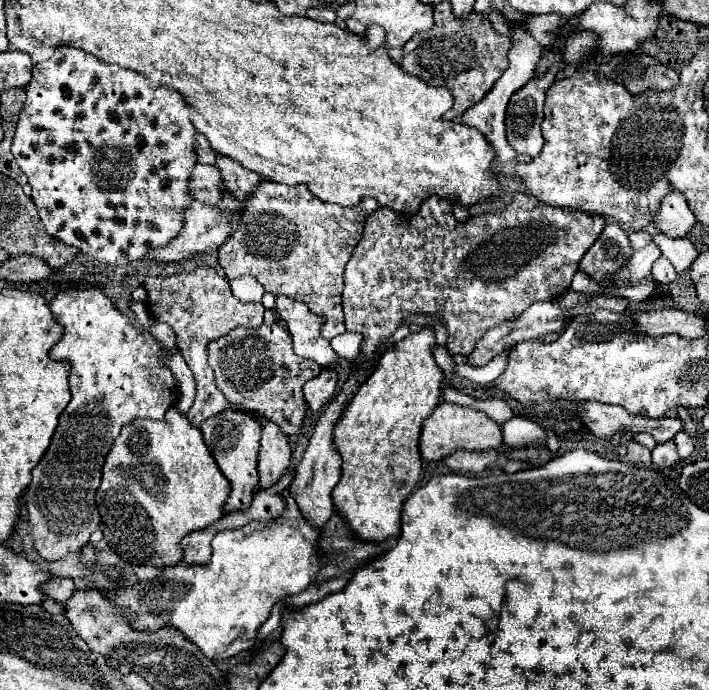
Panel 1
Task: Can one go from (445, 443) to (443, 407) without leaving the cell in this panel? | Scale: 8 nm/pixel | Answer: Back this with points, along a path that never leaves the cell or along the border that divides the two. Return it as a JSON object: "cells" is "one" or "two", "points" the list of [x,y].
{"cells":"one","points":[[445,436]]}

